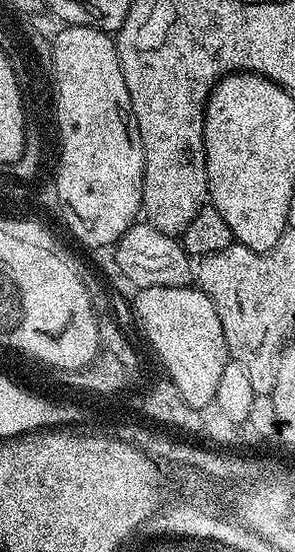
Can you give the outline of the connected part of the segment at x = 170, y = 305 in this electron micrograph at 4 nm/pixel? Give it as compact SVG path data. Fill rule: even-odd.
M153 286L140 288L134 293L135 316L143 327L143 336L151 343L157 359L163 363L165 376L175 384L181 398L193 407L203 408L214 405L217 394L217 382L221 378L221 370L225 370L228 362L225 346L225 330L221 330L221 318L217 318L217 310L213 302L198 286L178 288L177 286Z

